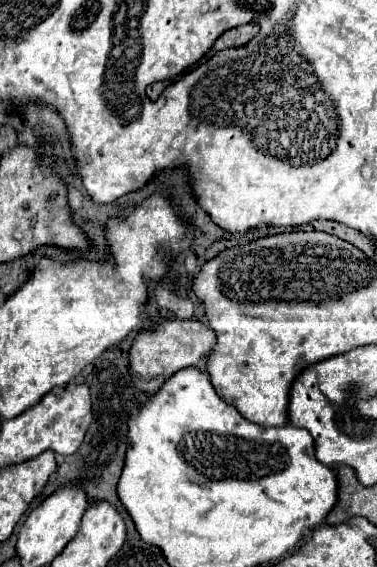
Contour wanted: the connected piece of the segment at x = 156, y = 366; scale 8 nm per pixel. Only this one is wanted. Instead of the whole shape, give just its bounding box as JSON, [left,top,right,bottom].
[129,320,215,394]

